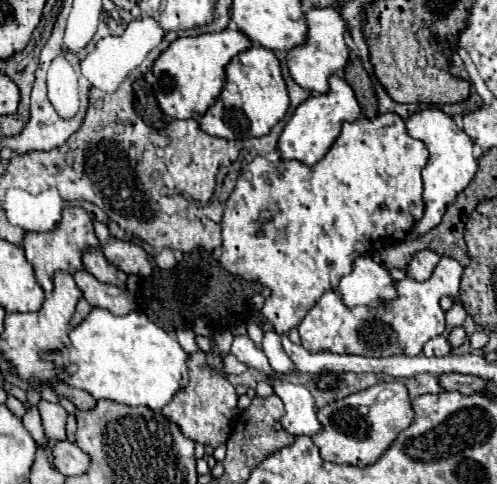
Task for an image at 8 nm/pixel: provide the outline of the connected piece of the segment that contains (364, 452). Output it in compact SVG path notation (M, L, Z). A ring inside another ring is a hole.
M382 382L318 408L316 416L322 428L312 436L312 442L318 446L324 460L368 466L380 458L380 454L392 444L392 438L396 438L404 426L410 426L412 406L406 386L398 382Z

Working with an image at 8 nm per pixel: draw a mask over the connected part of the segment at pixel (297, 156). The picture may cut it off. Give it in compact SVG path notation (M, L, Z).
M336 74L330 76L328 92L318 94L318 96L310 96L308 100L304 100L294 110L290 120L284 124L284 130L278 138L280 158L282 160L298 160L306 166L316 164L320 158L324 158L324 154L328 152L328 148L332 146L332 142L340 134L342 124L344 122L354 122L360 116L362 116L362 110L358 106L358 100L356 100L352 88L346 84L346 80L336 76Z

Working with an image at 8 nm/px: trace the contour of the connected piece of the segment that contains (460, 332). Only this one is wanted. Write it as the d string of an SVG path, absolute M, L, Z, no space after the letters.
M462 326L452 328L452 332L448 334L448 342L452 348L460 348L464 344L464 340L466 340L466 330Z

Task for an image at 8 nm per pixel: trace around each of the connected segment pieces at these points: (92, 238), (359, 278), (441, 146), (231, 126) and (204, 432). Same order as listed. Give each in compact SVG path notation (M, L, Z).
M78 206L64 208L62 218L54 230L50 230L50 232L26 232L24 240L22 240L22 248L26 252L26 258L34 266L36 280L44 292L52 292L52 278L54 278L56 270L64 270L64 272L74 274L76 270L84 268L82 266L82 252L88 246L98 246L98 238L94 234L92 218L88 216L88 212L84 208L78 208Z
M358 256L354 260L352 272L340 280L340 296L346 306L378 306L378 302L396 298L394 280L388 272L376 264L370 256Z
M428 106L424 110L418 110L414 112L412 116L406 118L406 130L412 138L418 138L426 144L428 152L430 152L430 158L428 158L428 164L426 168L422 170L422 180L424 180L424 202L426 202L426 212L422 216L420 222L416 222L416 226L408 232L406 240L412 240L412 238L418 238L422 234L426 234L428 230L432 230L434 226L440 224L442 220L442 214L446 210L446 206L470 184L470 180L474 178L476 174L476 168L478 168L478 162L472 154L472 148L474 148L474 142L472 138L460 130L456 126L456 122L452 120L452 116L448 116L446 112L442 112L440 108L436 106Z
M250 46L248 50L236 54L226 66L224 88L216 102L200 118L200 128L206 134L228 138L228 140L246 140L254 136L264 136L270 128L280 122L290 106L286 84L282 78L282 66L276 54L262 46Z
M196 352L188 356L188 386L184 386L168 406L164 406L164 416L168 416L172 422L184 430L184 436L192 438L200 444L220 444L228 440L228 434L232 432L232 422L236 418L238 408L238 394L234 386L220 374L208 368L204 354Z

